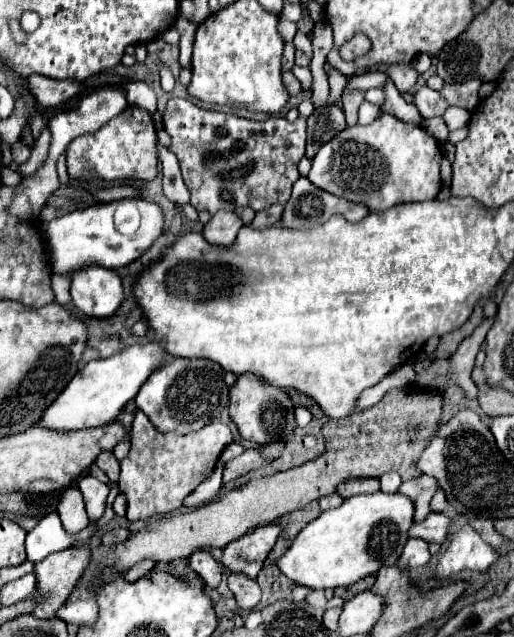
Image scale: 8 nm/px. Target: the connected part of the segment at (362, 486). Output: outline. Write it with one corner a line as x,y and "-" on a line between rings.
351,479
351,481
345,481
337,487
337,493
343,497
343,499
349,499
353,495
363,495
363,493
375,493
379,491
379,479

